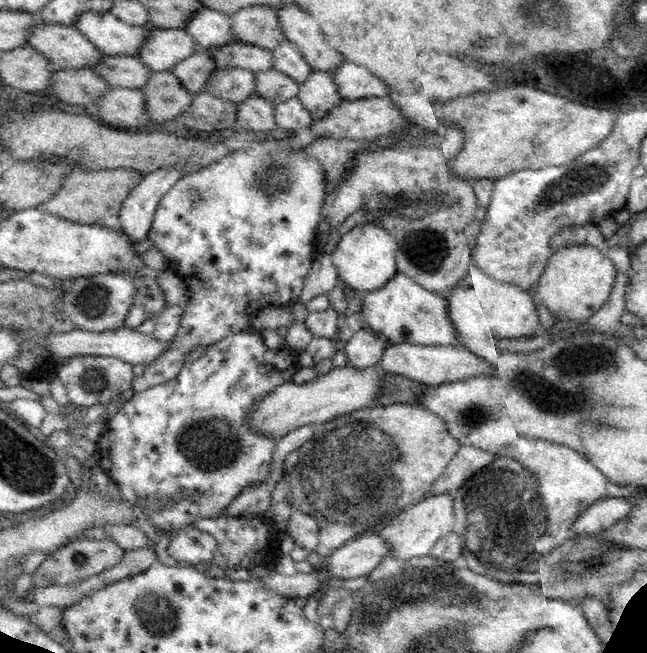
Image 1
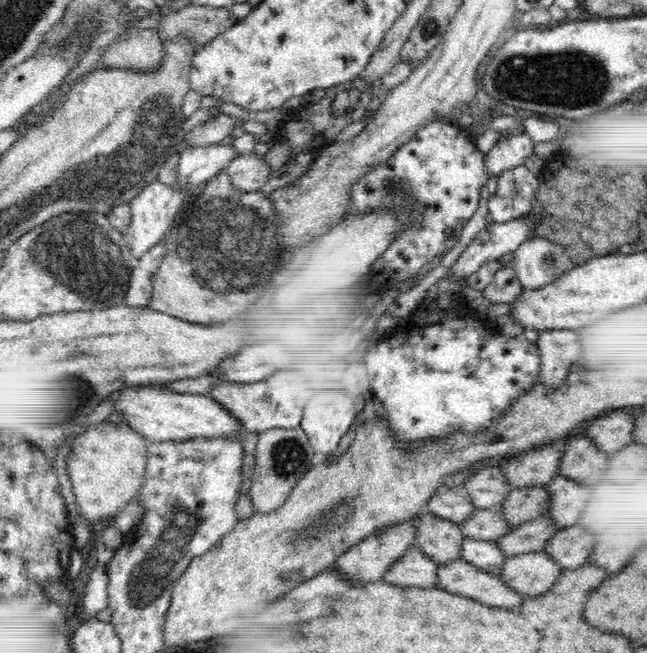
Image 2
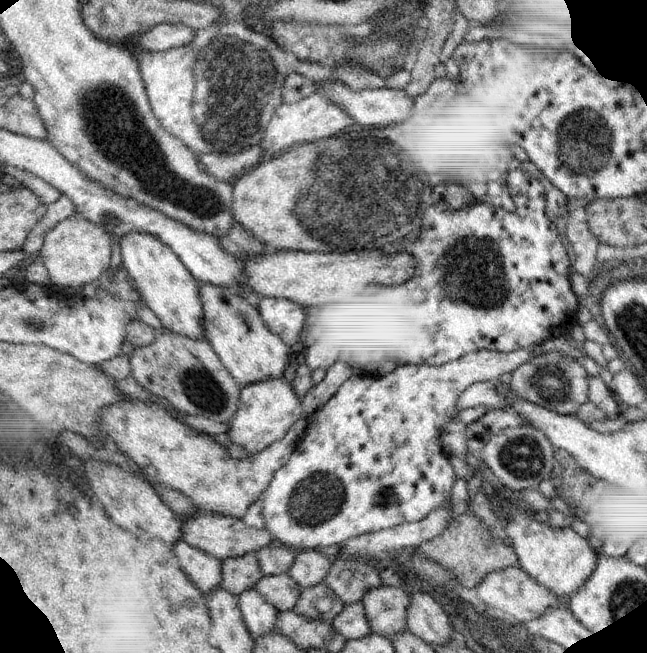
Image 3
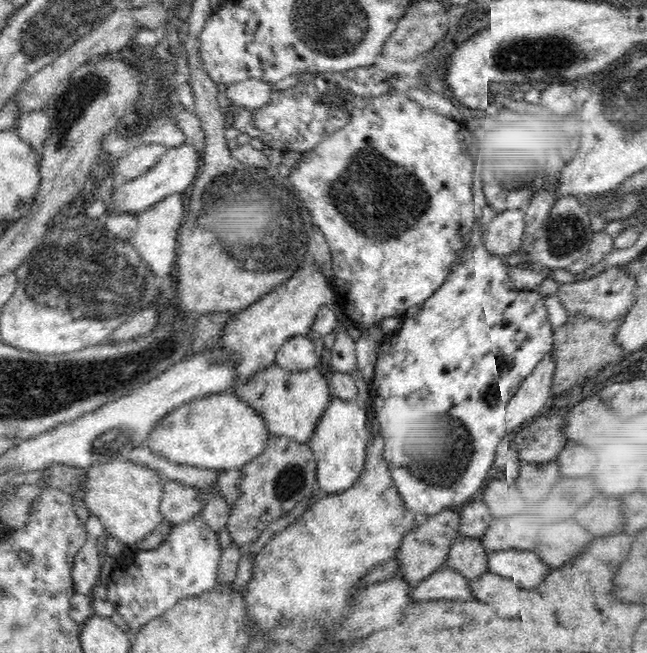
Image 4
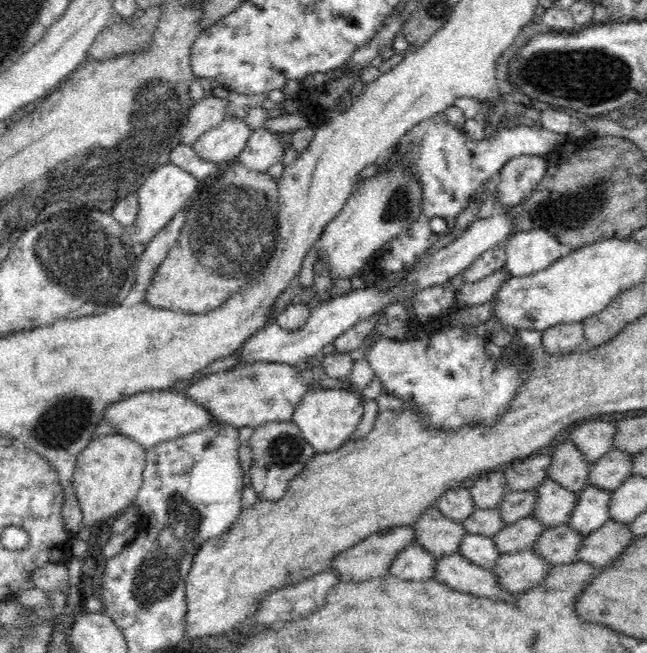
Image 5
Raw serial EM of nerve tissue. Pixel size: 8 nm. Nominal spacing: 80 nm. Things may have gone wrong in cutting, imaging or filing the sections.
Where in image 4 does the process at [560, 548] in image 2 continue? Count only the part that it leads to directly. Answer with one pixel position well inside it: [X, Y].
[604, 517]

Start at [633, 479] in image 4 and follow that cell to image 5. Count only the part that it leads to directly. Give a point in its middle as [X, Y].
[591, 512]

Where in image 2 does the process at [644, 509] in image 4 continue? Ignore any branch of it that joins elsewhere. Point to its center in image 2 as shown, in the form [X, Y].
[613, 549]

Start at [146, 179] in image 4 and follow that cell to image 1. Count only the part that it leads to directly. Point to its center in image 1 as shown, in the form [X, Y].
[357, 557]

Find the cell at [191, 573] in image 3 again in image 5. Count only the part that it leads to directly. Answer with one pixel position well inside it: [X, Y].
[413, 564]

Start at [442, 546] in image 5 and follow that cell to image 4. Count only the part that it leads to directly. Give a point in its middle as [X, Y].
[467, 556]

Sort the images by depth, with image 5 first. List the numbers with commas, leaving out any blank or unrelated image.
5, 2, 1, 3, 4

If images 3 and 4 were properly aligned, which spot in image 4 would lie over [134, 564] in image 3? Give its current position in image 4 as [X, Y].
[402, 640]

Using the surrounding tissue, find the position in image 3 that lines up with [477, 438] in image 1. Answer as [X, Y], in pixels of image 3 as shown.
[212, 182]

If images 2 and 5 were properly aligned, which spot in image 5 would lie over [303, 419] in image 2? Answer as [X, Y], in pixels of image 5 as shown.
[299, 414]

